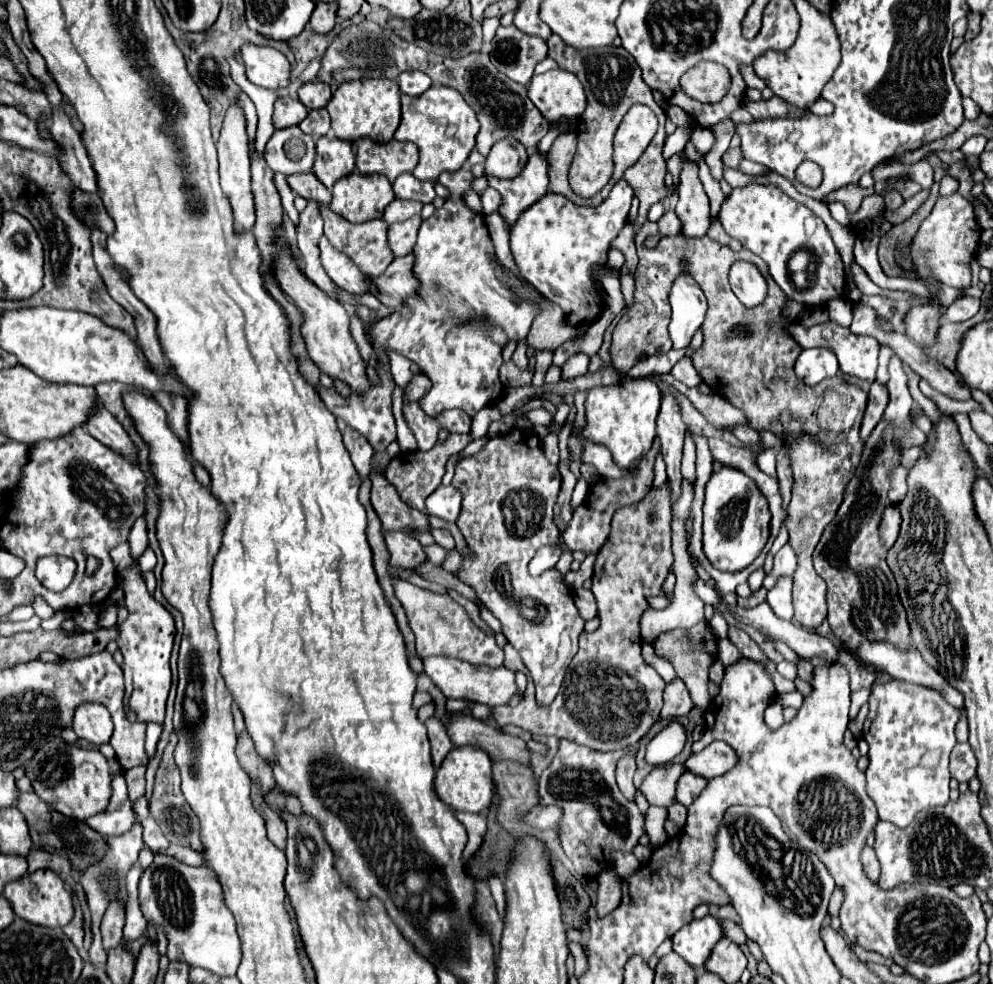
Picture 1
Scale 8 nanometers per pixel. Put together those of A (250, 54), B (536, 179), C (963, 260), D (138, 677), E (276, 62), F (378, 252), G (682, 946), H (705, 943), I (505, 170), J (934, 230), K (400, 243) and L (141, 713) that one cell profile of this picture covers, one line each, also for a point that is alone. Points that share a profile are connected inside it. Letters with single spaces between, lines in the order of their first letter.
A E
B
C J
D L
F
G H
I
K

